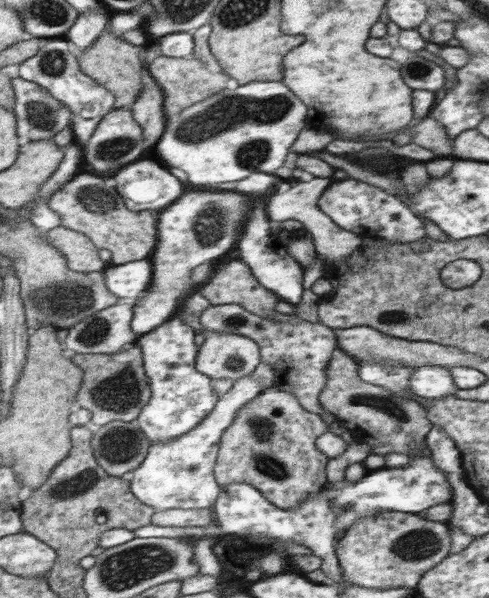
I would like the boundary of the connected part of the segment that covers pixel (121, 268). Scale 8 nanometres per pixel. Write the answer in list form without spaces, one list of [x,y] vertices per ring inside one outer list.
[[[147,259],[111,267],[106,273],[109,289],[123,299],[139,299],[151,281],[151,263]]]

